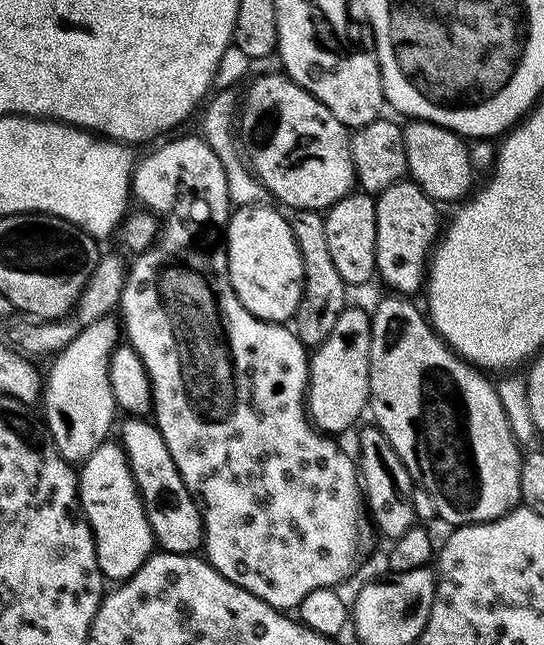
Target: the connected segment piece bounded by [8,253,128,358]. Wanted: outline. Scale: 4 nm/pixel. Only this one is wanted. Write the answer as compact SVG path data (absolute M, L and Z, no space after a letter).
M120 254L101 255L99 263L96 264L95 272L88 280L87 286L80 293L80 300L74 310L73 318L61 318L51 321L32 321L28 320L26 324L20 324L12 329L8 334L11 343L25 356L37 358L36 356L55 355L60 352L70 341L75 338L81 329L109 315L117 309L119 305L121 292L124 289L125 278L127 276L128 260Z

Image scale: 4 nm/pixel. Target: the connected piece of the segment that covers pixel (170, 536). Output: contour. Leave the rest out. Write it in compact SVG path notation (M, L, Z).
M128 418L120 428L118 443L125 452L128 466L136 480L137 490L140 492L144 504L146 518L153 530L155 543L165 552L174 554L196 554L201 551L204 543L204 520L200 517L198 501L186 490L182 482L182 474L178 474L178 466L174 466L174 458L170 458L170 450L166 450L166 442L162 442L162 434L155 423L148 418Z

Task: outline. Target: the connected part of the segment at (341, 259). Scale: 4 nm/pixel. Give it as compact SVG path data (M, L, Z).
M353 190L343 196L338 202L331 204L323 213L326 226L326 247L330 249L330 262L344 279L345 285L364 284L371 276L377 275L376 270L376 201L366 192Z

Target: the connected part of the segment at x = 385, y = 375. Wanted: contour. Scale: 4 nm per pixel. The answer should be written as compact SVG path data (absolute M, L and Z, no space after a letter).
M387 294L376 304L376 309L371 309L372 317L372 337L370 338L370 394L368 395L368 408L370 416L374 419L375 427L380 429L381 434L394 446L394 454L402 458L406 470L412 475L413 481L420 484L428 491L428 496L432 499L432 504L436 507L436 512L448 523L448 526L459 526L462 524L485 524L491 520L498 520L505 516L513 508L520 504L520 475L522 474L521 445L517 443L514 434L511 432L510 422L507 421L506 412L503 410L500 396L497 392L497 385L492 385L487 380L481 369L475 364L468 363L461 358L444 339L441 338L432 327L427 315L420 312L411 304L409 297L404 294Z

